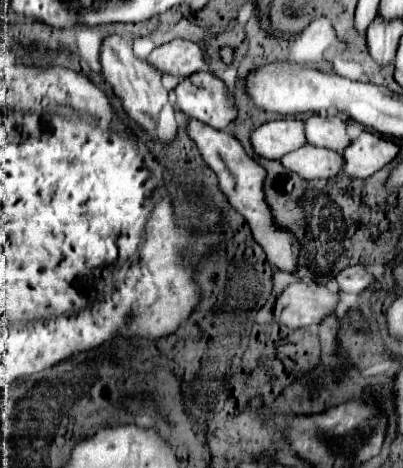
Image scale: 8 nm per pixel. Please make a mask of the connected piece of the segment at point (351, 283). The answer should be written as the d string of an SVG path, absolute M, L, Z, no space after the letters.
M362 266L344 268L344 272L340 272L336 276L340 292L350 292L350 294L360 294L362 290L366 290L372 284L372 280L374 280L372 274L368 274Z

